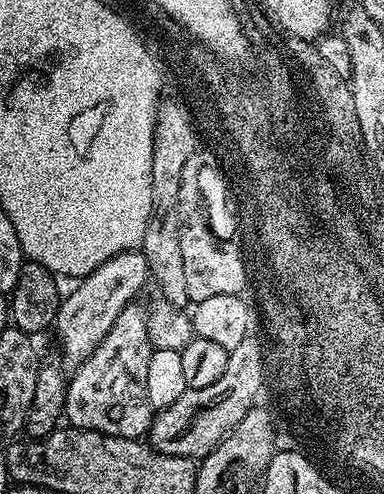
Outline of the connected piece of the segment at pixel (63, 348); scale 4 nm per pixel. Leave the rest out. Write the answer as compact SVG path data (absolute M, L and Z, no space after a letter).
M142 250L122 251L117 257L109 257L105 265L93 269L74 284L71 292L64 294L59 300L57 317L53 324L53 332L59 338L59 351L63 354L62 366L74 369L97 349L105 337L105 333L113 327L121 309L132 306L135 294L149 283L147 259Z

